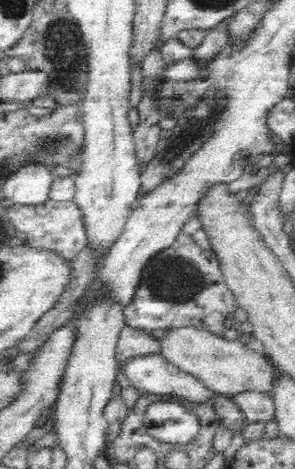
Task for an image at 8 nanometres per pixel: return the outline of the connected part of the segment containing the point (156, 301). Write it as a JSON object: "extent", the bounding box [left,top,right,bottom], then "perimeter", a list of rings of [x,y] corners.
{"extent":[124,233,239,331],"perimeter":[[[179,233],[174,243],[153,253],[136,275],[129,301],[124,303],[124,320],[146,331],[195,325],[207,331],[221,331],[227,315],[239,309],[220,272],[217,258],[203,249],[187,233]]]}

